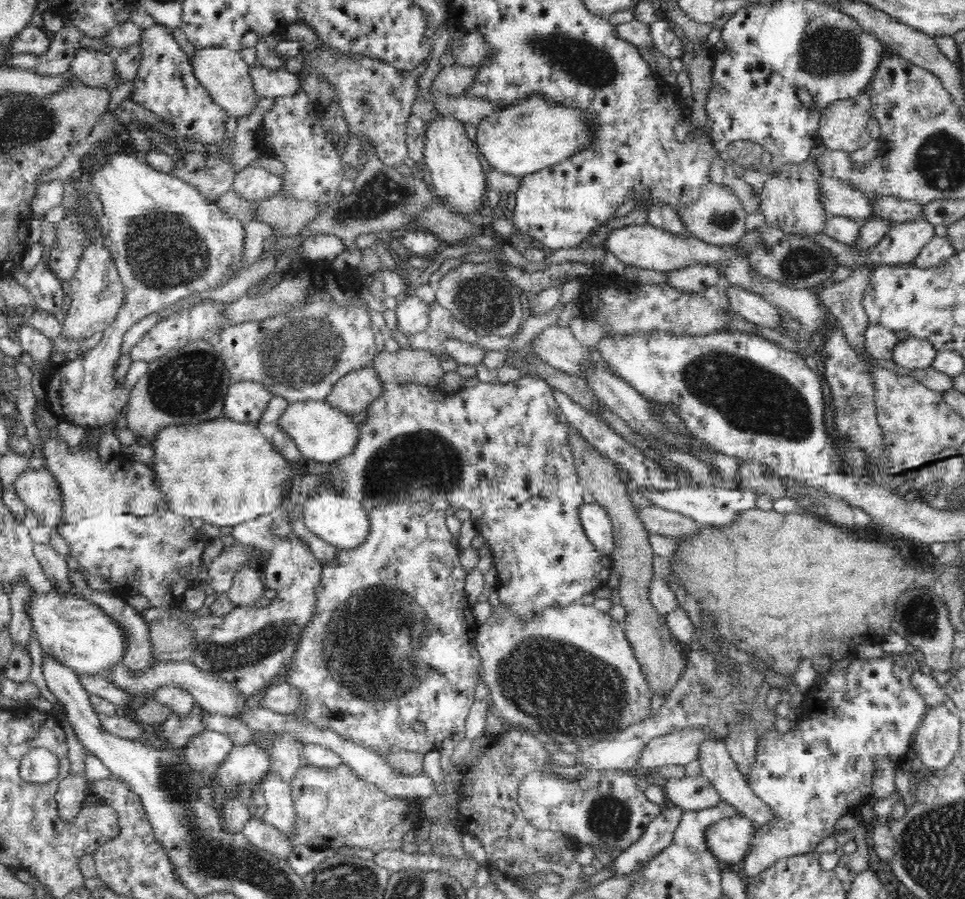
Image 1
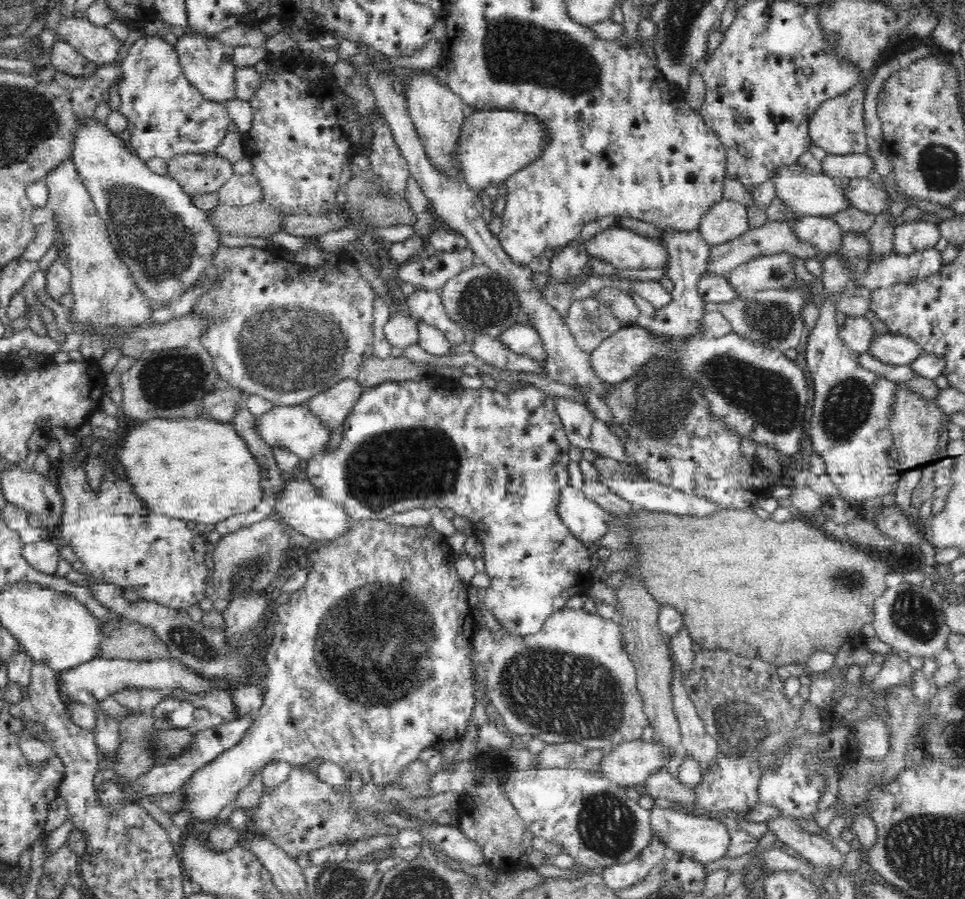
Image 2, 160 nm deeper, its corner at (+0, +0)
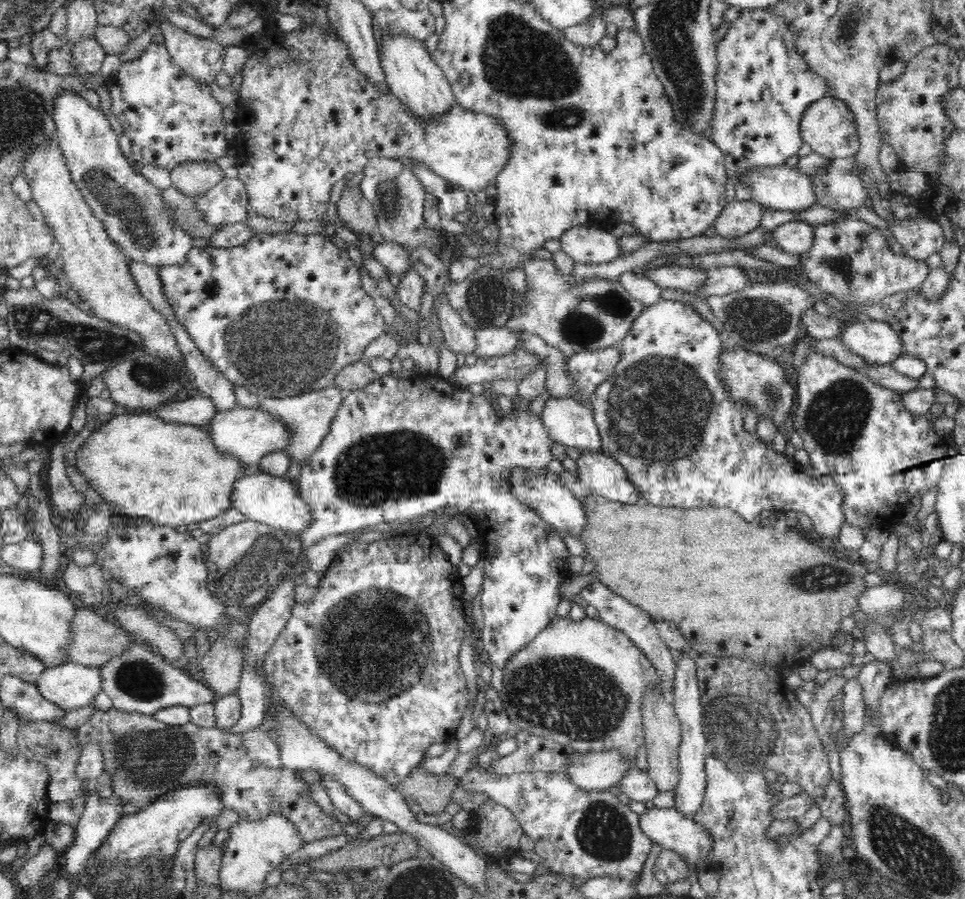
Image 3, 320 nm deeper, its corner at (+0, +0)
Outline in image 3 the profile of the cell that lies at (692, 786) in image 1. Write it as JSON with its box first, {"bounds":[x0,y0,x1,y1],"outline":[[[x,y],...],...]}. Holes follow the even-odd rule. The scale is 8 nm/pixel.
{"bounds":[611,766,657,802],"outline":[[[632,766],[628,770],[628,774],[624,774],[620,778],[618,784],[614,784],[611,789],[613,792],[622,792],[632,801],[646,802],[652,800],[657,795],[656,785],[650,779],[647,770],[641,771],[636,766]]]}

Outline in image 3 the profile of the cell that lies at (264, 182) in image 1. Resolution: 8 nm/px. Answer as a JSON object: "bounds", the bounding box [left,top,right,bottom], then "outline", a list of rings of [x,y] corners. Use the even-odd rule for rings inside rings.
{"bounds":[193,177,247,229],"outline":[[[224,177],[216,186],[193,198],[194,209],[200,211],[209,226],[219,229],[247,220],[246,187],[238,177]]]}

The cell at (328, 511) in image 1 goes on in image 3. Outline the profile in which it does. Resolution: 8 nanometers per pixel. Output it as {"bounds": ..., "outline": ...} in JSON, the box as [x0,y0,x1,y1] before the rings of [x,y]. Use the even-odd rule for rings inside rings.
{"bounds":[230,472,310,535],"outline":[[[264,472],[248,476],[238,476],[232,484],[230,492],[230,507],[240,511],[246,519],[284,529],[292,535],[302,532],[310,526],[310,509],[300,499],[299,490],[284,476],[275,477]]]}

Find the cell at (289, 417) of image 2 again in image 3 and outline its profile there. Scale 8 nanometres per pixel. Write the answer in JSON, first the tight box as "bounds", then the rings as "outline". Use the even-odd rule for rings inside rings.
{"bounds":[201,405,290,476],"outline":[[[240,405],[228,408],[228,410],[217,410],[214,412],[214,418],[201,428],[208,431],[210,441],[218,453],[232,455],[244,463],[246,466],[244,474],[242,474],[244,476],[262,473],[258,467],[260,458],[270,452],[282,450],[290,438],[288,427],[284,423],[280,423],[276,417],[272,417],[266,411]]]}

